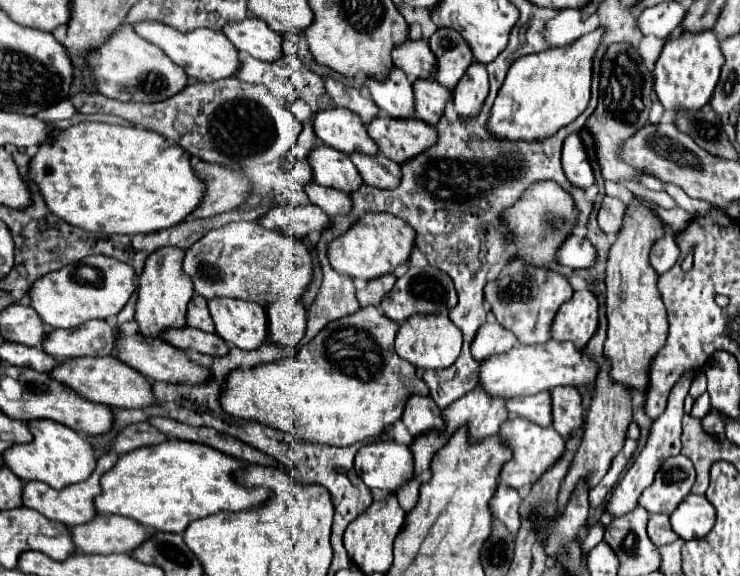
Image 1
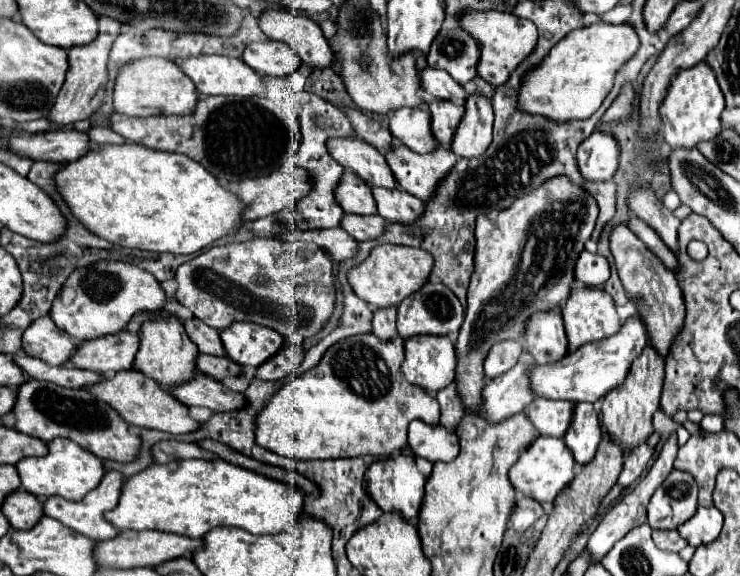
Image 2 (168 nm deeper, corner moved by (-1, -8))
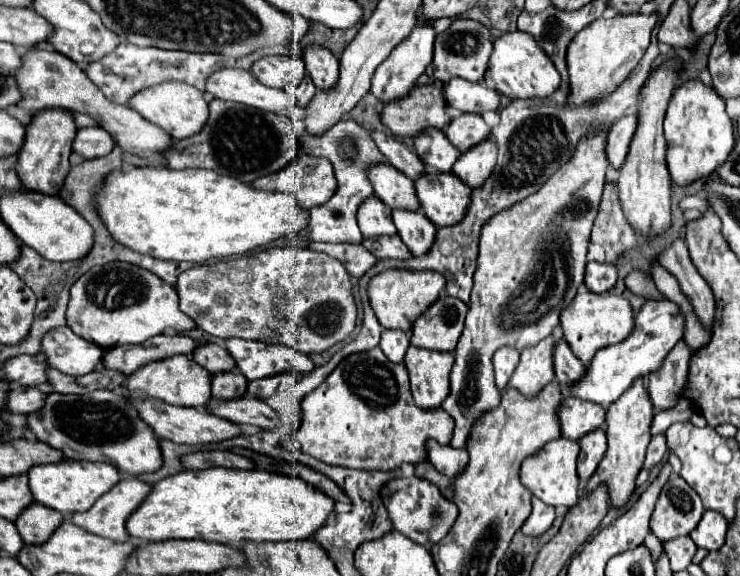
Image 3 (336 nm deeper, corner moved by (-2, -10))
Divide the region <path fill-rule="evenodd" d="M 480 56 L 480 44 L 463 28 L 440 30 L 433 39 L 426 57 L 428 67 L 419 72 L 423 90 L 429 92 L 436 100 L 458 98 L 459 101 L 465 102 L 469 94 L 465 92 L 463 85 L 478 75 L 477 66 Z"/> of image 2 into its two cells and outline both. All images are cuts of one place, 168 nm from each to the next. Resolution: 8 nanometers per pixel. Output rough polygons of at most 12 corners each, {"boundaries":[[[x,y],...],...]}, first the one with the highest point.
{"boundaries":[[[463,28],[440,30],[428,67],[458,84],[477,76],[480,44]],[[426,67],[421,85],[436,100],[468,95],[445,70]]]}

